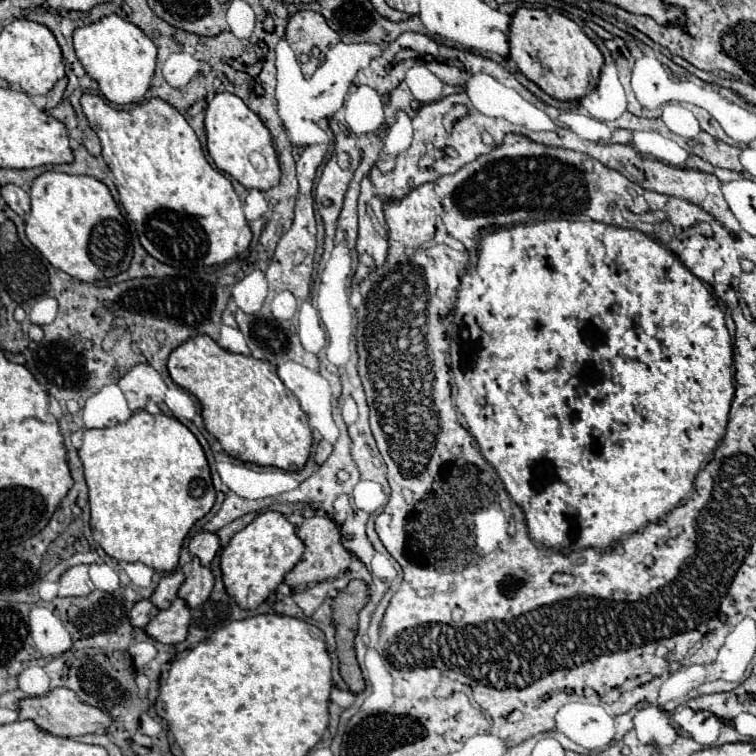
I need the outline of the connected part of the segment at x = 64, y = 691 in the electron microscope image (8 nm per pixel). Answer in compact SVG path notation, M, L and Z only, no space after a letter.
M57 687L43 697L27 697L19 701L19 721L31 719L39 729L61 735L61 737L79 737L87 733L103 733L111 725L111 717L99 711L97 707L85 705L77 699L77 695L67 687Z

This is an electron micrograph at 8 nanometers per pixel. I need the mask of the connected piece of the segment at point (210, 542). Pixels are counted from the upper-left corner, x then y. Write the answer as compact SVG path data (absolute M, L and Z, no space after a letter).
M197 533L189 541L189 553L193 557L199 557L201 565L205 567L209 567L217 551L219 551L219 537L215 533Z

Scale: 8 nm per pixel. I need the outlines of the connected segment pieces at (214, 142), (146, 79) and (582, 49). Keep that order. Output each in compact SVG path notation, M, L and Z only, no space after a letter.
M217 93L205 109L207 151L217 169L235 177L247 189L267 191L279 185L277 153L271 145L271 135L261 119L233 93Z
M107 15L91 25L75 29L73 33L75 53L89 73L91 79L99 83L101 93L111 103L141 103L151 85L151 77L155 73L155 57L157 47L153 41L131 21L125 21L117 15Z
M519 7L509 31L509 55L519 71L539 89L559 101L579 101L589 95L599 81L603 55L597 45L561 13Z

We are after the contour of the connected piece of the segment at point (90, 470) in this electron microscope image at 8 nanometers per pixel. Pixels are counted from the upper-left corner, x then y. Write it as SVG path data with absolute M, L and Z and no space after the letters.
M137 411L129 421L111 429L87 429L83 433L79 457L89 487L89 525L95 543L99 543L103 551L117 561L139 561L155 571L171 573L179 563L179 551L189 529L205 517L215 503L209 465L195 435L175 417Z

